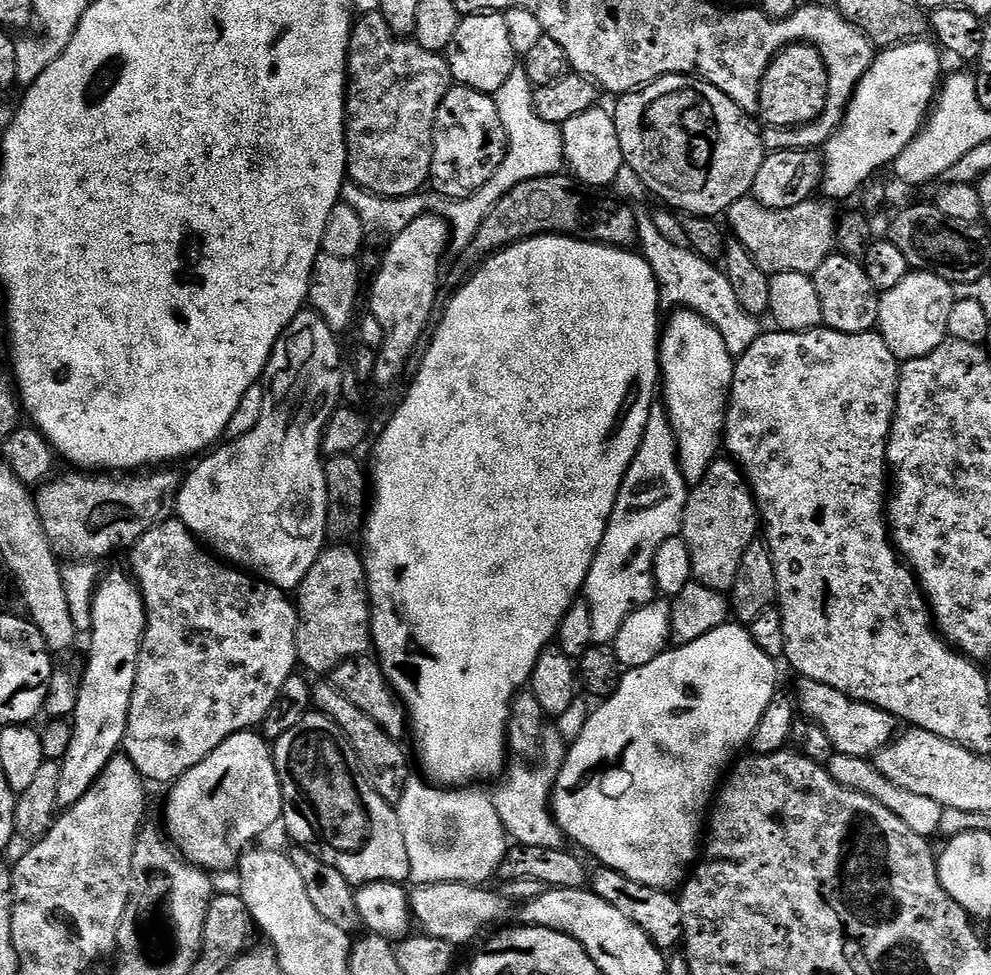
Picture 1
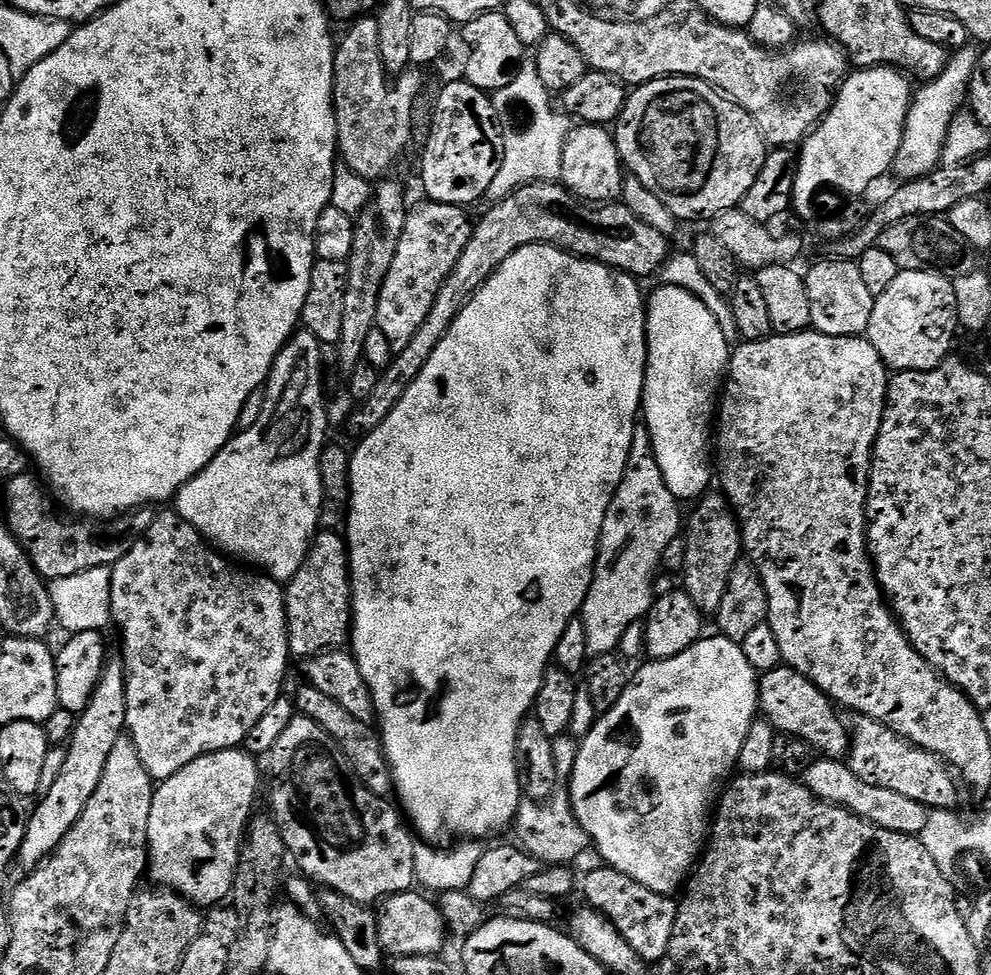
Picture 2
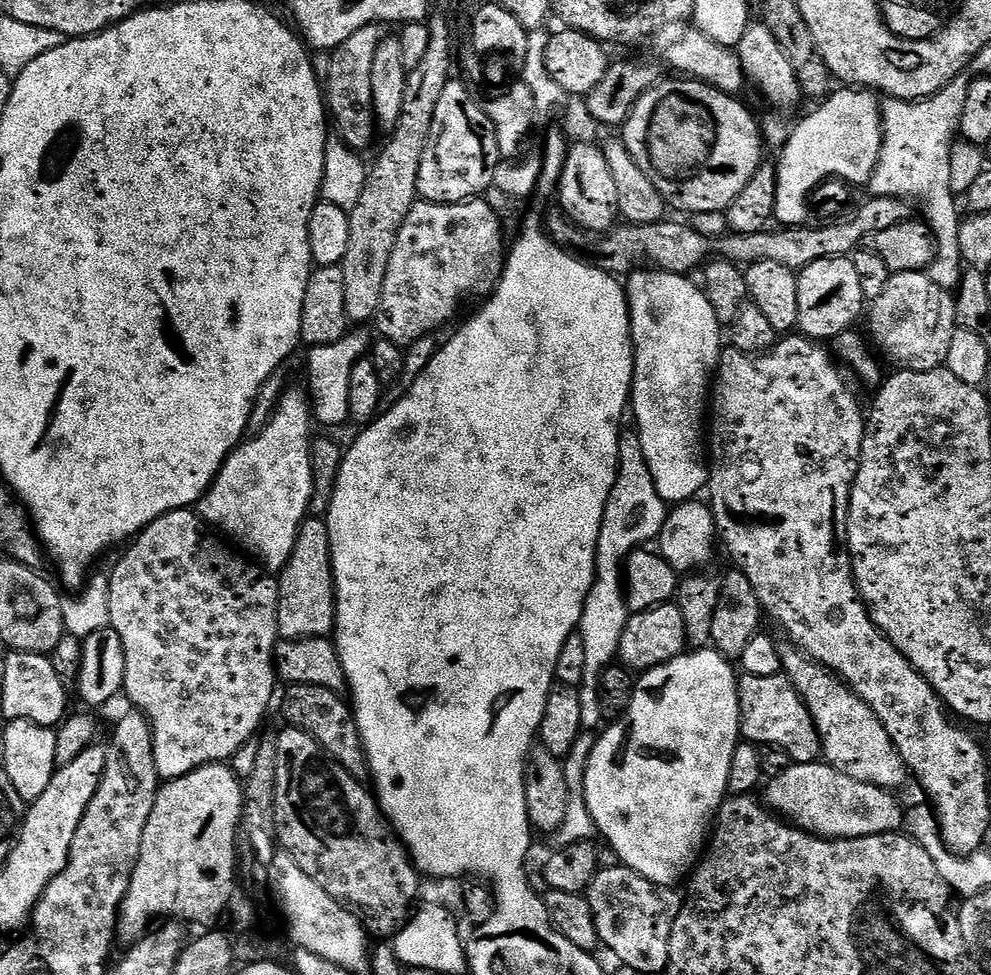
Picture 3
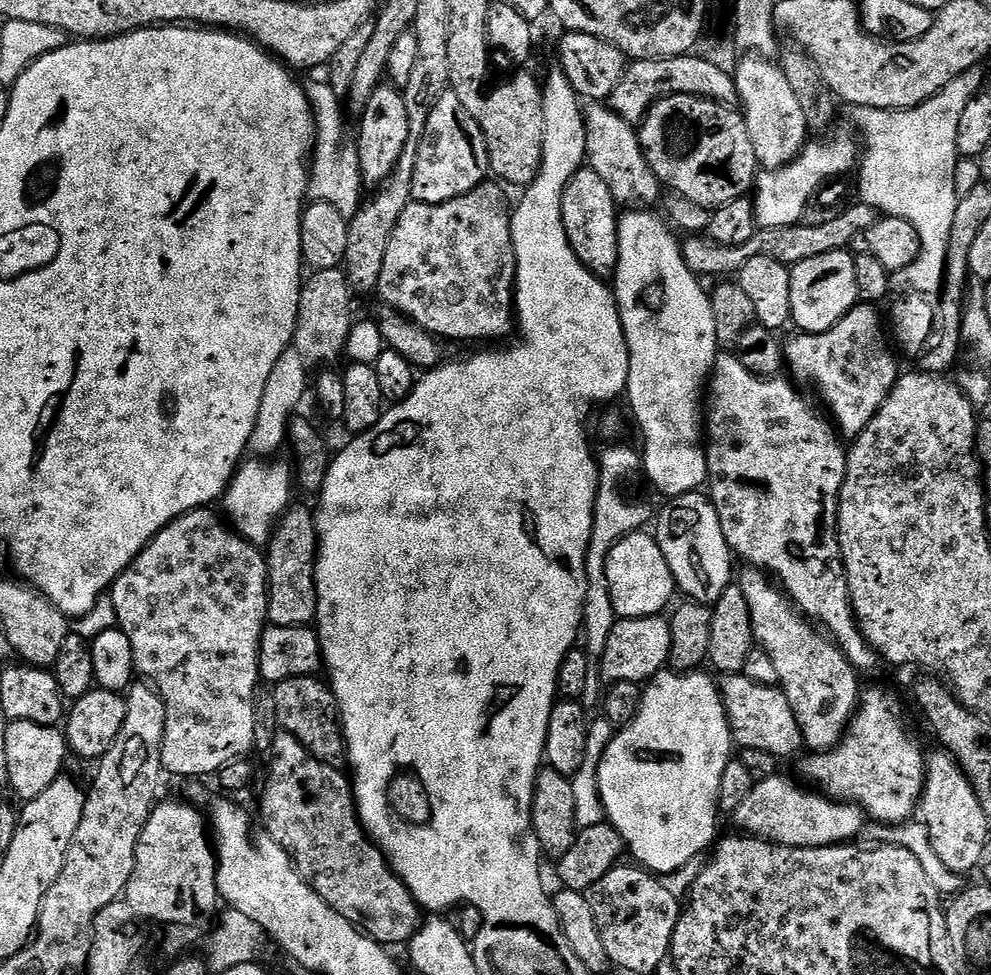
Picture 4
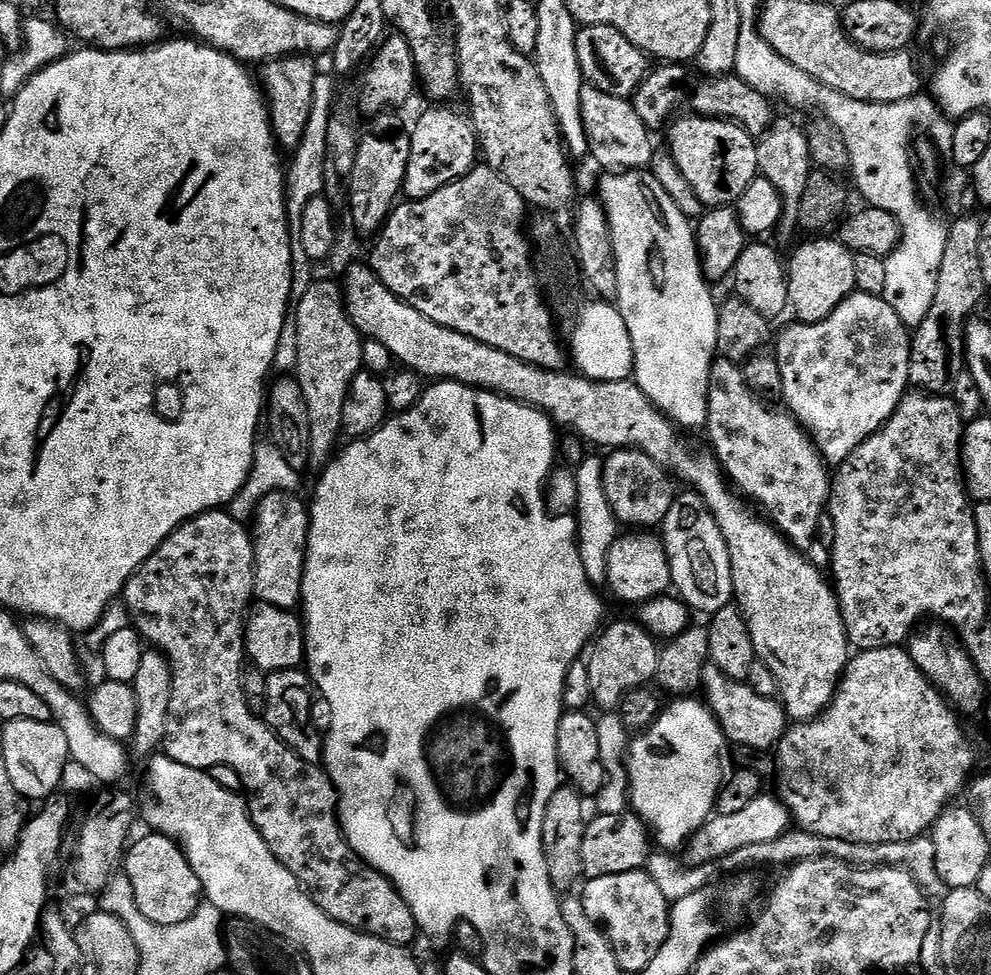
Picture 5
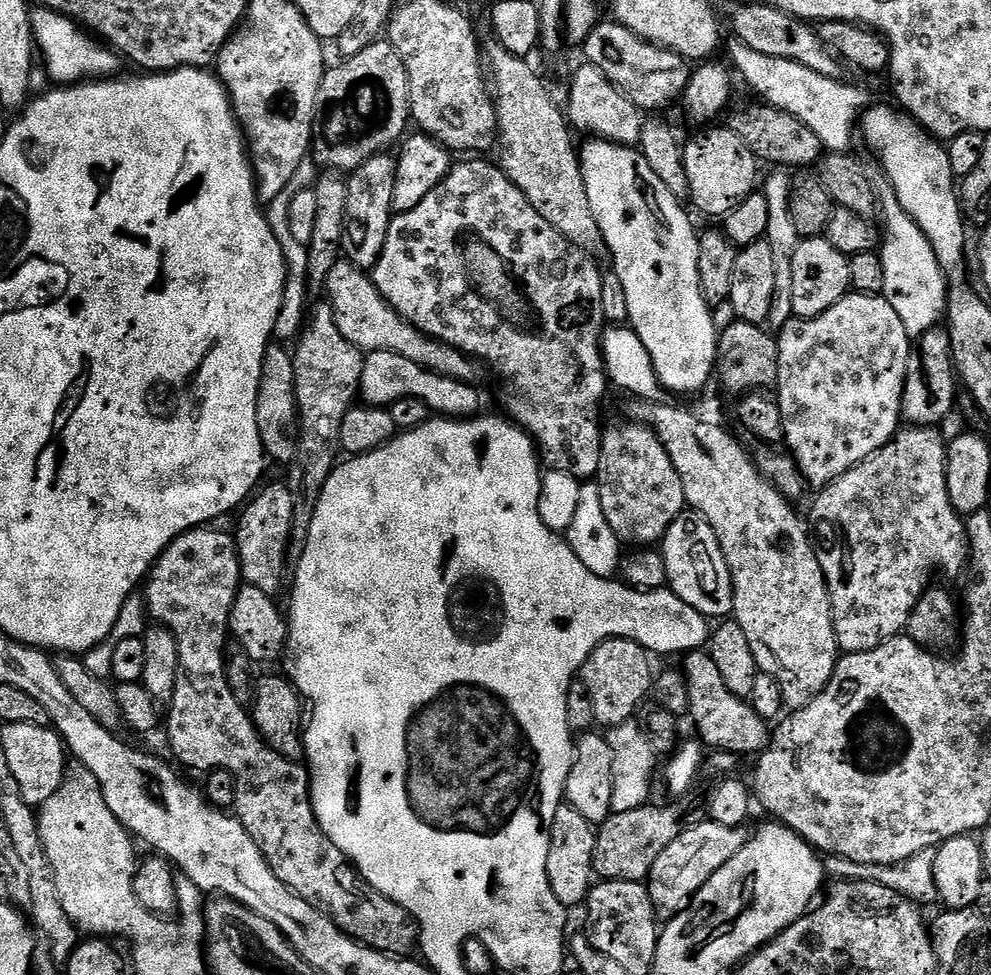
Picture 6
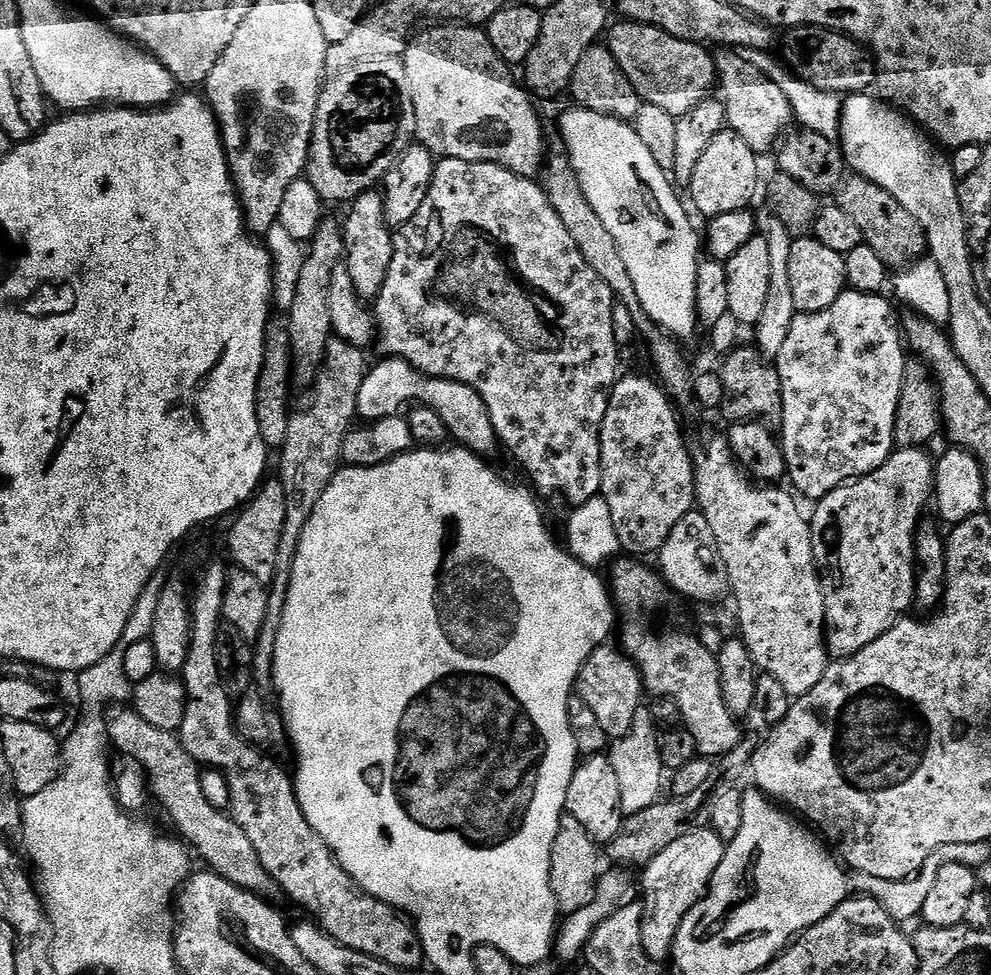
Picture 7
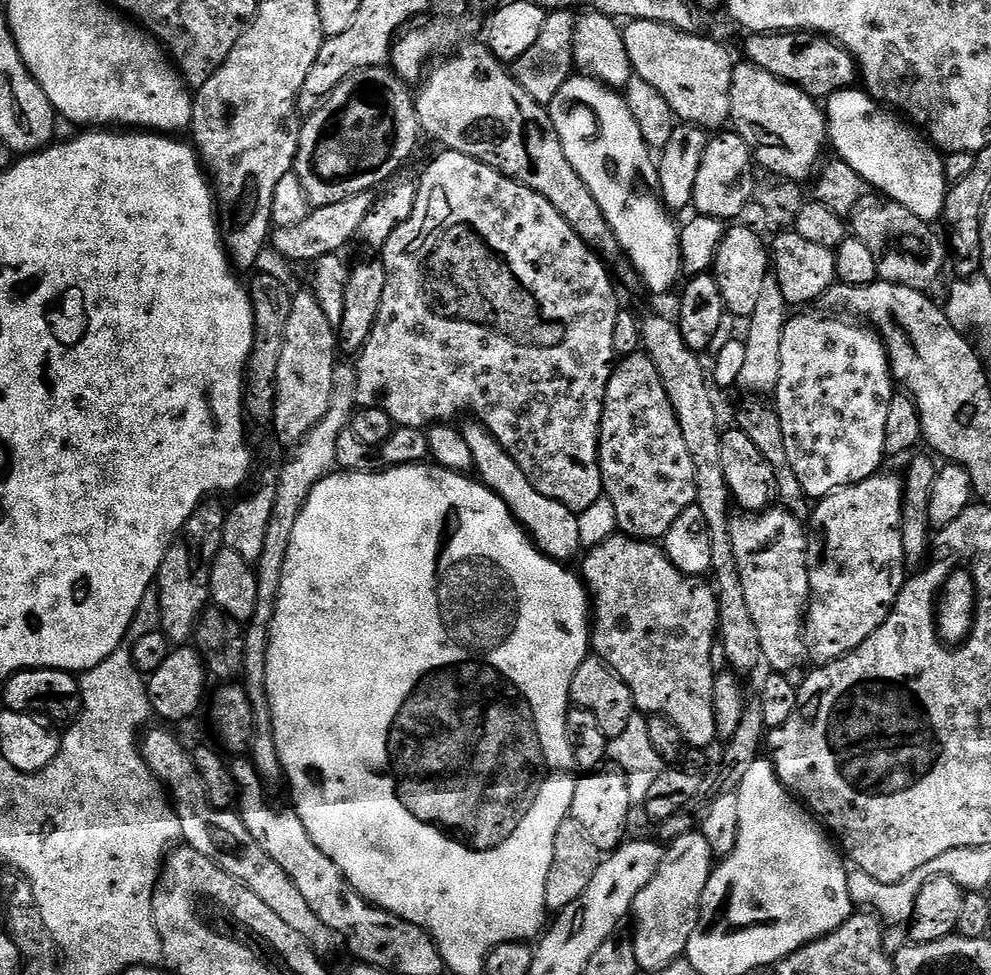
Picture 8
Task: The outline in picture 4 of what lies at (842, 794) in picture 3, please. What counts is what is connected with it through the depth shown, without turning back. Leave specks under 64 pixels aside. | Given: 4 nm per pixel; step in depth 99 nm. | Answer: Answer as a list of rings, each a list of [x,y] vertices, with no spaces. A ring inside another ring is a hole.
[[[784,774],[757,780],[746,802],[742,802],[734,814],[734,820],[740,827],[737,829],[762,840],[770,840],[773,844],[784,844],[788,848],[830,848],[833,844],[855,841],[855,836],[865,831],[866,813],[863,808],[804,788],[787,780]]]

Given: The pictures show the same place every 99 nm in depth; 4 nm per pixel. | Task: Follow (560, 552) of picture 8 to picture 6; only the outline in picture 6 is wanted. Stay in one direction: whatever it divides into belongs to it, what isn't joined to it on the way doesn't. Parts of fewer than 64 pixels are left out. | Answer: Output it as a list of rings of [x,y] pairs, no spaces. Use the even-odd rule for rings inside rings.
[[[378,350],[365,355],[359,395],[363,403],[378,408],[388,408],[402,398],[422,398],[422,402],[426,402],[433,413],[443,414],[448,418],[471,418],[481,411],[478,389],[476,384],[467,384],[465,380],[455,380],[431,372],[418,362],[410,362],[410,358],[402,358],[402,354]]]

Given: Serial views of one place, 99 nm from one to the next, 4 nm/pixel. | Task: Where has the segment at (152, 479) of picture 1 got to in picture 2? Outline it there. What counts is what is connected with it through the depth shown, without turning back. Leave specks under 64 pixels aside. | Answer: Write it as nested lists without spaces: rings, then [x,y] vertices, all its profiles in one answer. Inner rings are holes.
[[[36,474],[14,478],[3,485],[2,492],[4,504],[8,507],[6,519],[9,528],[24,545],[38,574],[48,582],[70,578],[70,574],[82,574],[82,570],[111,568],[132,549],[134,542],[141,540],[146,530],[150,530],[150,522],[154,522],[157,515],[151,507],[141,506],[111,518],[60,516],[61,509],[54,503],[45,481]]]

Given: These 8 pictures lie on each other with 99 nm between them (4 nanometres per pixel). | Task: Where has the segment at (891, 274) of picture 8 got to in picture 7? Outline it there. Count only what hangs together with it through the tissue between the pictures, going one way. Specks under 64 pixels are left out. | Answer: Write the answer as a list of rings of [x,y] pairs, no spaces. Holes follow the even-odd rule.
[[[849,175],[837,188],[834,203],[849,214],[858,228],[862,230],[864,243],[877,253],[878,258],[882,259],[888,269],[902,270],[927,253],[927,240],[921,224],[888,191],[882,190],[880,186],[867,180],[865,176]]]

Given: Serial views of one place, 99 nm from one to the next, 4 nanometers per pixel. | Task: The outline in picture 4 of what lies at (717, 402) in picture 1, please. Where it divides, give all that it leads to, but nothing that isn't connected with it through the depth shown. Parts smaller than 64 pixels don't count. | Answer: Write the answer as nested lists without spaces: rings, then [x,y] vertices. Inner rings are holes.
[[[628,210],[620,216],[620,261],[614,277],[614,295],[616,305],[620,308],[624,337],[628,343],[626,401],[628,400],[629,406],[632,407],[632,416],[644,435],[642,472],[643,475],[648,475],[649,482],[664,498],[671,498],[703,489],[708,478],[706,412],[702,401],[706,396],[706,381],[718,355],[718,345],[709,293],[706,288],[704,292],[703,286],[700,285],[703,284],[701,277],[686,266],[681,241],[676,241],[677,233],[669,227],[663,215],[655,216],[654,212]]]

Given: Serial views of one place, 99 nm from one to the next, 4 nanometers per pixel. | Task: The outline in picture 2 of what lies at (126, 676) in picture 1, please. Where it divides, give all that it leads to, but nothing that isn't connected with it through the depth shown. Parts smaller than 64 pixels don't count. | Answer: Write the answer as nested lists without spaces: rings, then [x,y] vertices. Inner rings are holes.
[[[109,655],[108,663],[102,670],[102,678],[90,698],[84,712],[79,713],[76,728],[72,732],[67,745],[66,762],[62,765],[62,774],[48,792],[39,797],[40,805],[31,809],[26,826],[26,834],[22,838],[22,846],[18,853],[18,864],[24,870],[39,866],[43,860],[51,856],[52,851],[70,834],[74,822],[82,814],[86,802],[94,798],[94,790],[98,790],[98,782],[102,778],[102,770],[106,770],[106,758],[110,750],[114,750],[114,742],[125,735],[126,729],[126,674],[124,662],[119,655]]]

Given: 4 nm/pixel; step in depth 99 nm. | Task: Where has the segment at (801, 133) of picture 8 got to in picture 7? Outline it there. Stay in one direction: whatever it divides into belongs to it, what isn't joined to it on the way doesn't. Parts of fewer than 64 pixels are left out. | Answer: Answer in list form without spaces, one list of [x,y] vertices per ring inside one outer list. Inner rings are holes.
[[[720,50],[715,53],[718,96],[724,101],[726,124],[731,131],[740,135],[742,142],[758,154],[771,153],[778,141],[789,131],[793,123],[792,107],[786,102],[786,94],[778,90],[774,81],[750,66],[736,50]]]

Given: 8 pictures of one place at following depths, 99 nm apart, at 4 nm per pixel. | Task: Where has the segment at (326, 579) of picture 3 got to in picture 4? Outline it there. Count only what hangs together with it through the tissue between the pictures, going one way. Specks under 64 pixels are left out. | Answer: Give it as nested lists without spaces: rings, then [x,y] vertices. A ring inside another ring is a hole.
[[[289,507],[266,545],[268,562],[268,624],[302,628],[316,619],[316,557],[318,537],[313,509]]]

